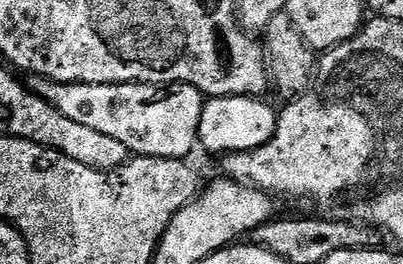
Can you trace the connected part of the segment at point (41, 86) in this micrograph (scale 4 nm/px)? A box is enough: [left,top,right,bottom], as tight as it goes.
[29,77,205,159]

